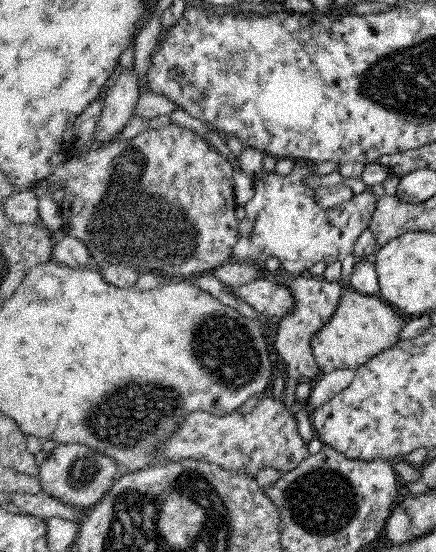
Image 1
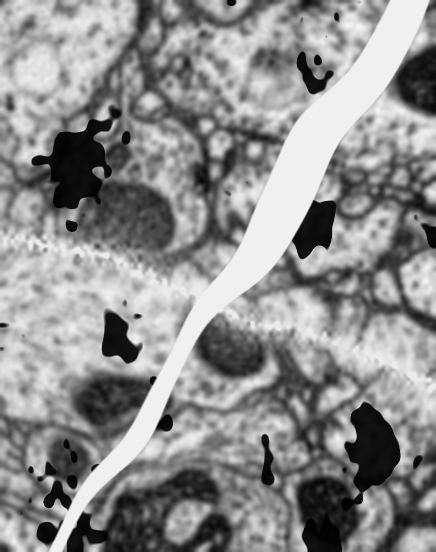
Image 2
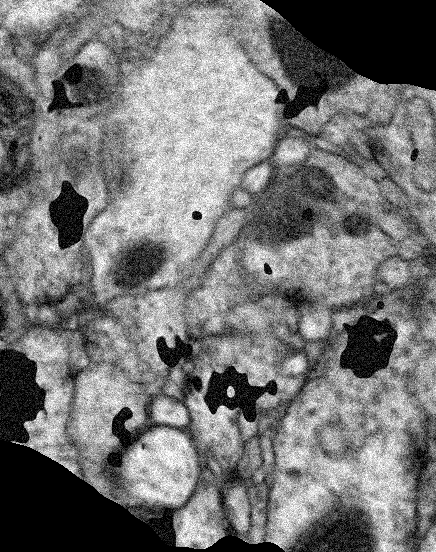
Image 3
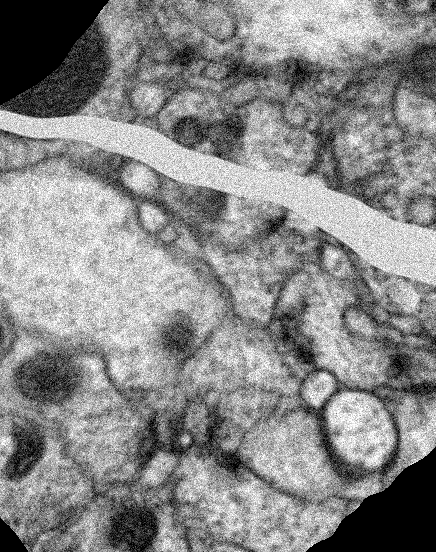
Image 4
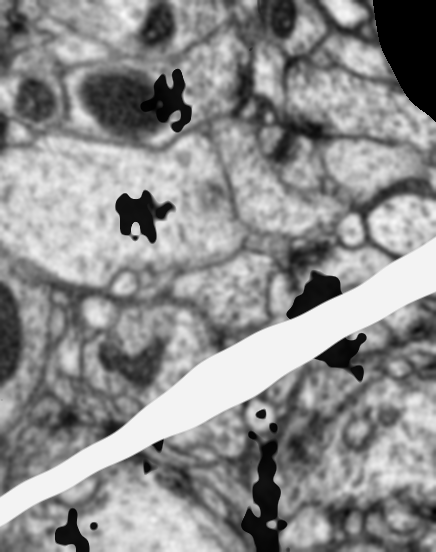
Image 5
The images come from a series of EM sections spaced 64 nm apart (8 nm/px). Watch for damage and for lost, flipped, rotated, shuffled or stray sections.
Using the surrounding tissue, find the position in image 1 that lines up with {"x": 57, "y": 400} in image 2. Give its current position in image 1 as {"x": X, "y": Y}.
{"x": 88, "y": 417}

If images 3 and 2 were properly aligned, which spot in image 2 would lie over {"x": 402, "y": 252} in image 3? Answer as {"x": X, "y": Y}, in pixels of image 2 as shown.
{"x": 126, "y": 108}

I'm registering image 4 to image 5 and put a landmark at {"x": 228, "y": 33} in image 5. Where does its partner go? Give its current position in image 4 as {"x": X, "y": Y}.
{"x": 97, "y": 481}

